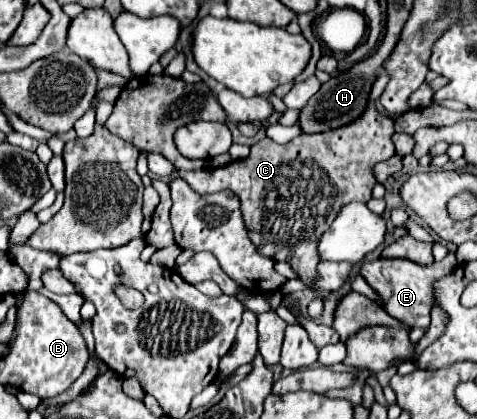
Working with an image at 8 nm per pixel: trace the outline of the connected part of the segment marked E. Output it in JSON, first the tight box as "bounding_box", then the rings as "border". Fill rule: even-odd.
{"bounding_box":[361,252,458,327],"border":[[[449,252],[443,261],[437,261],[431,267],[419,267],[417,263],[411,263],[405,259],[377,259],[377,261],[365,263],[361,267],[361,275],[369,283],[369,287],[379,295],[383,309],[391,317],[407,323],[409,327],[427,327],[429,307],[433,307],[433,283],[449,275],[455,269],[455,265],[458,263],[452,252]]]}

